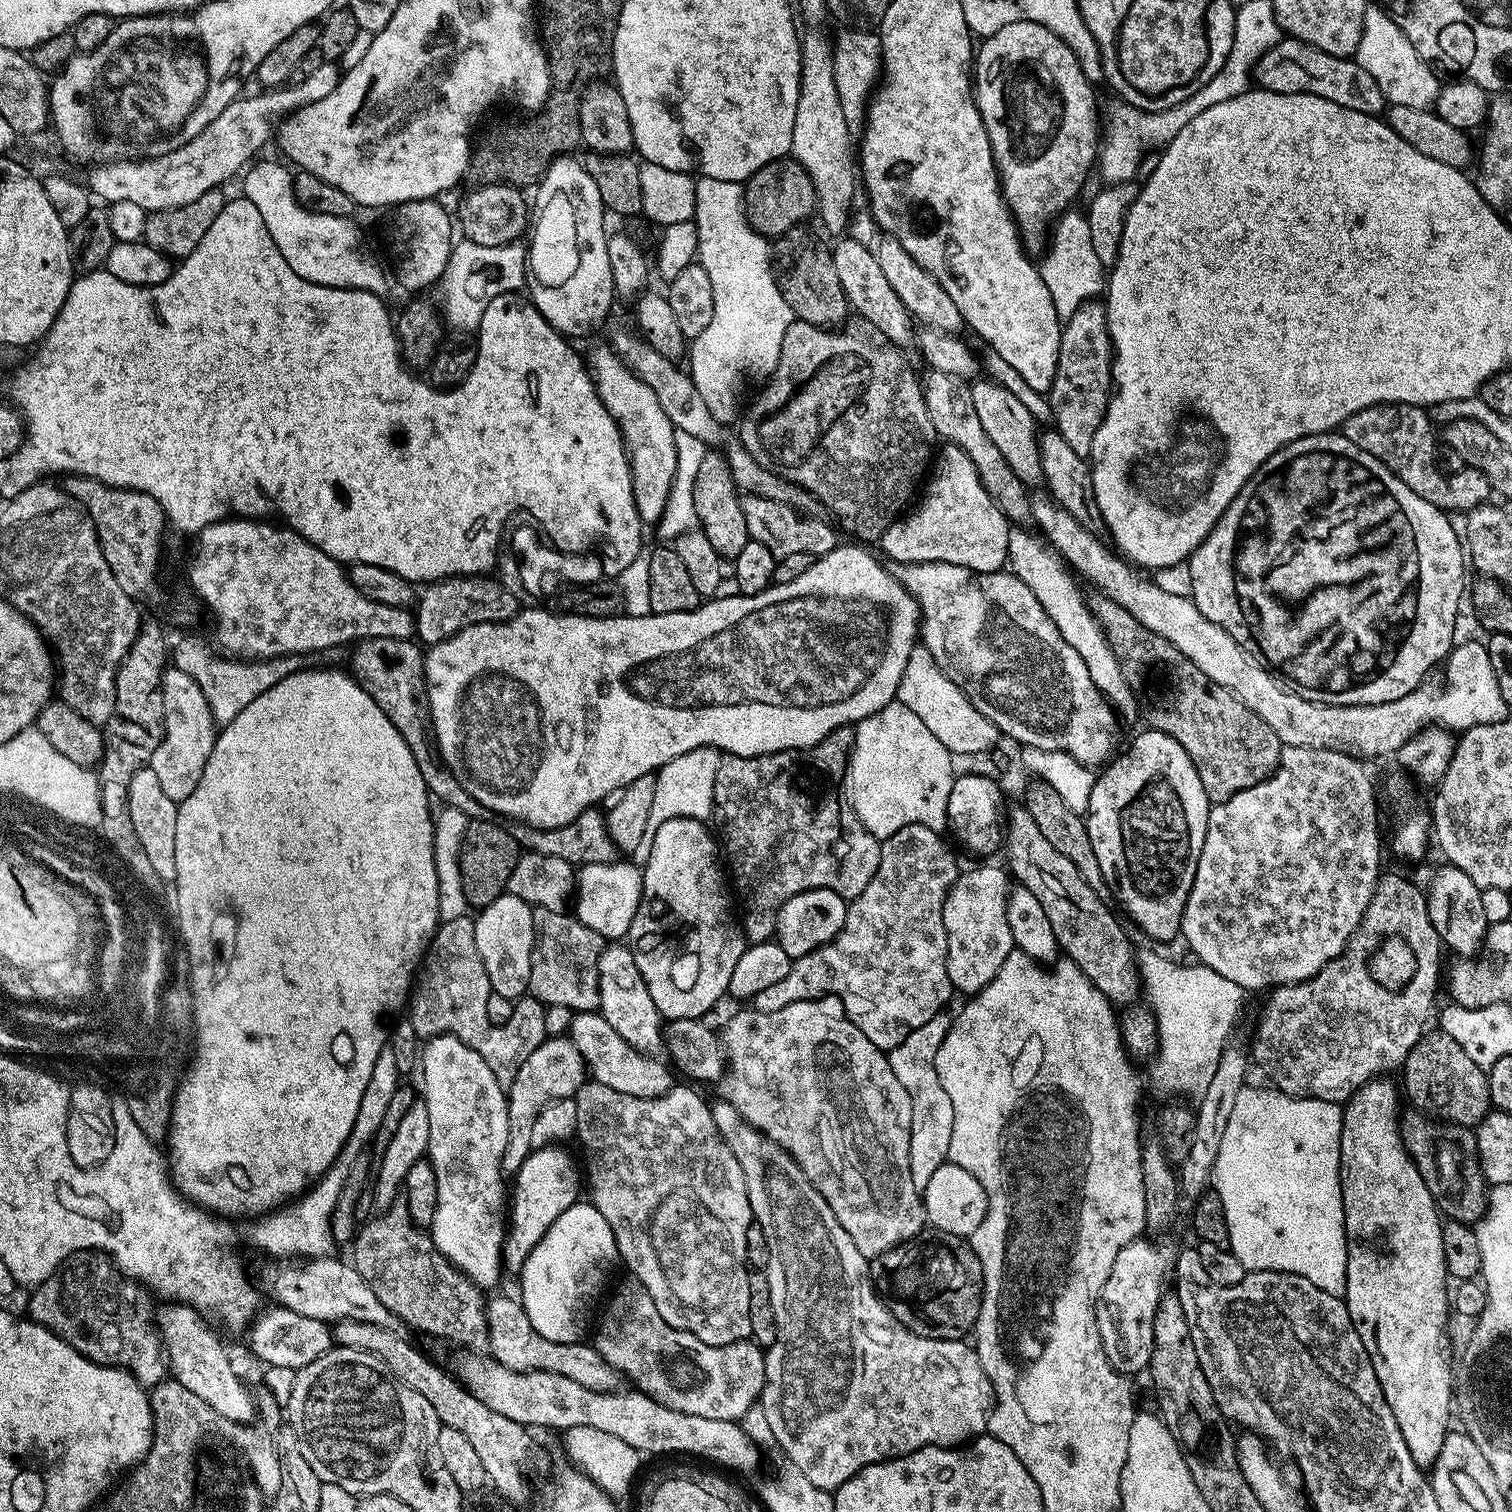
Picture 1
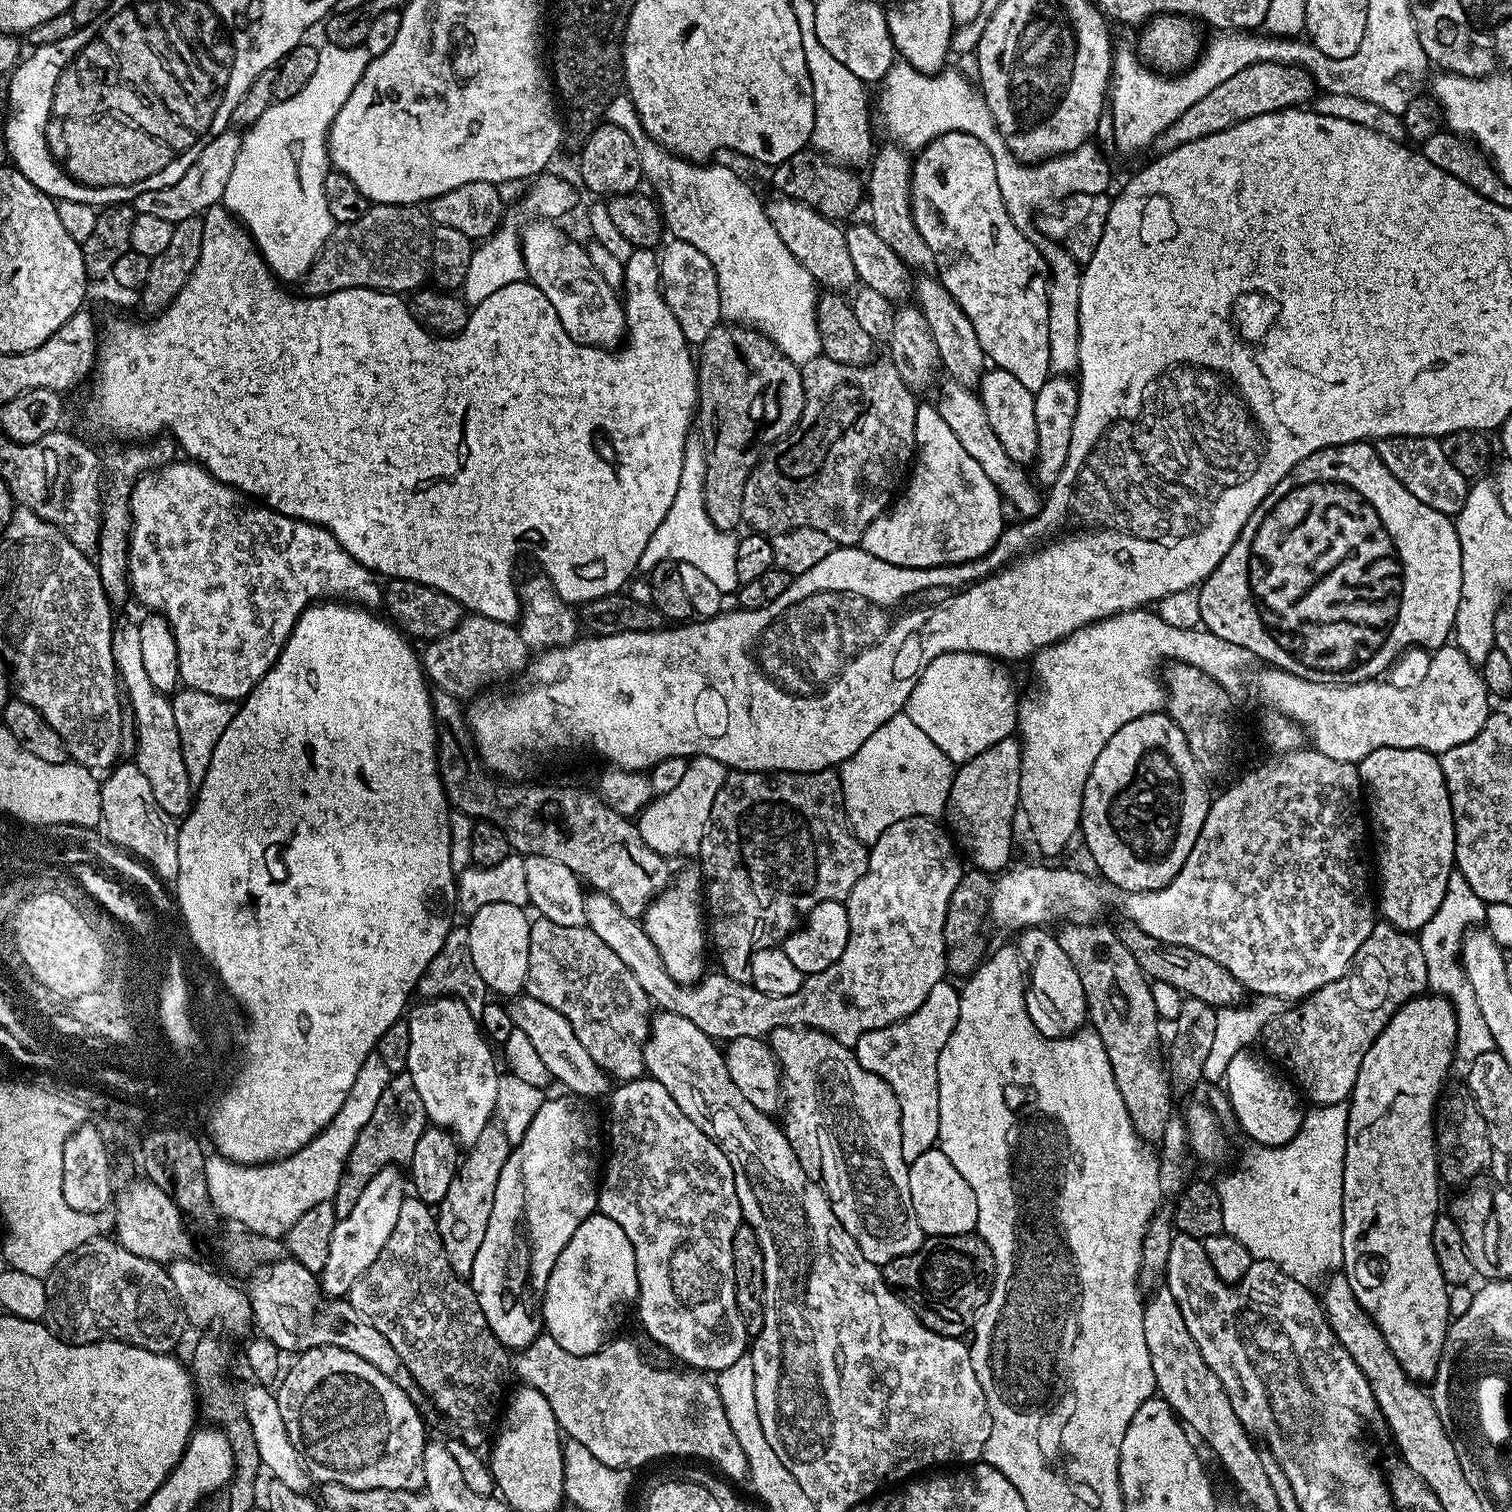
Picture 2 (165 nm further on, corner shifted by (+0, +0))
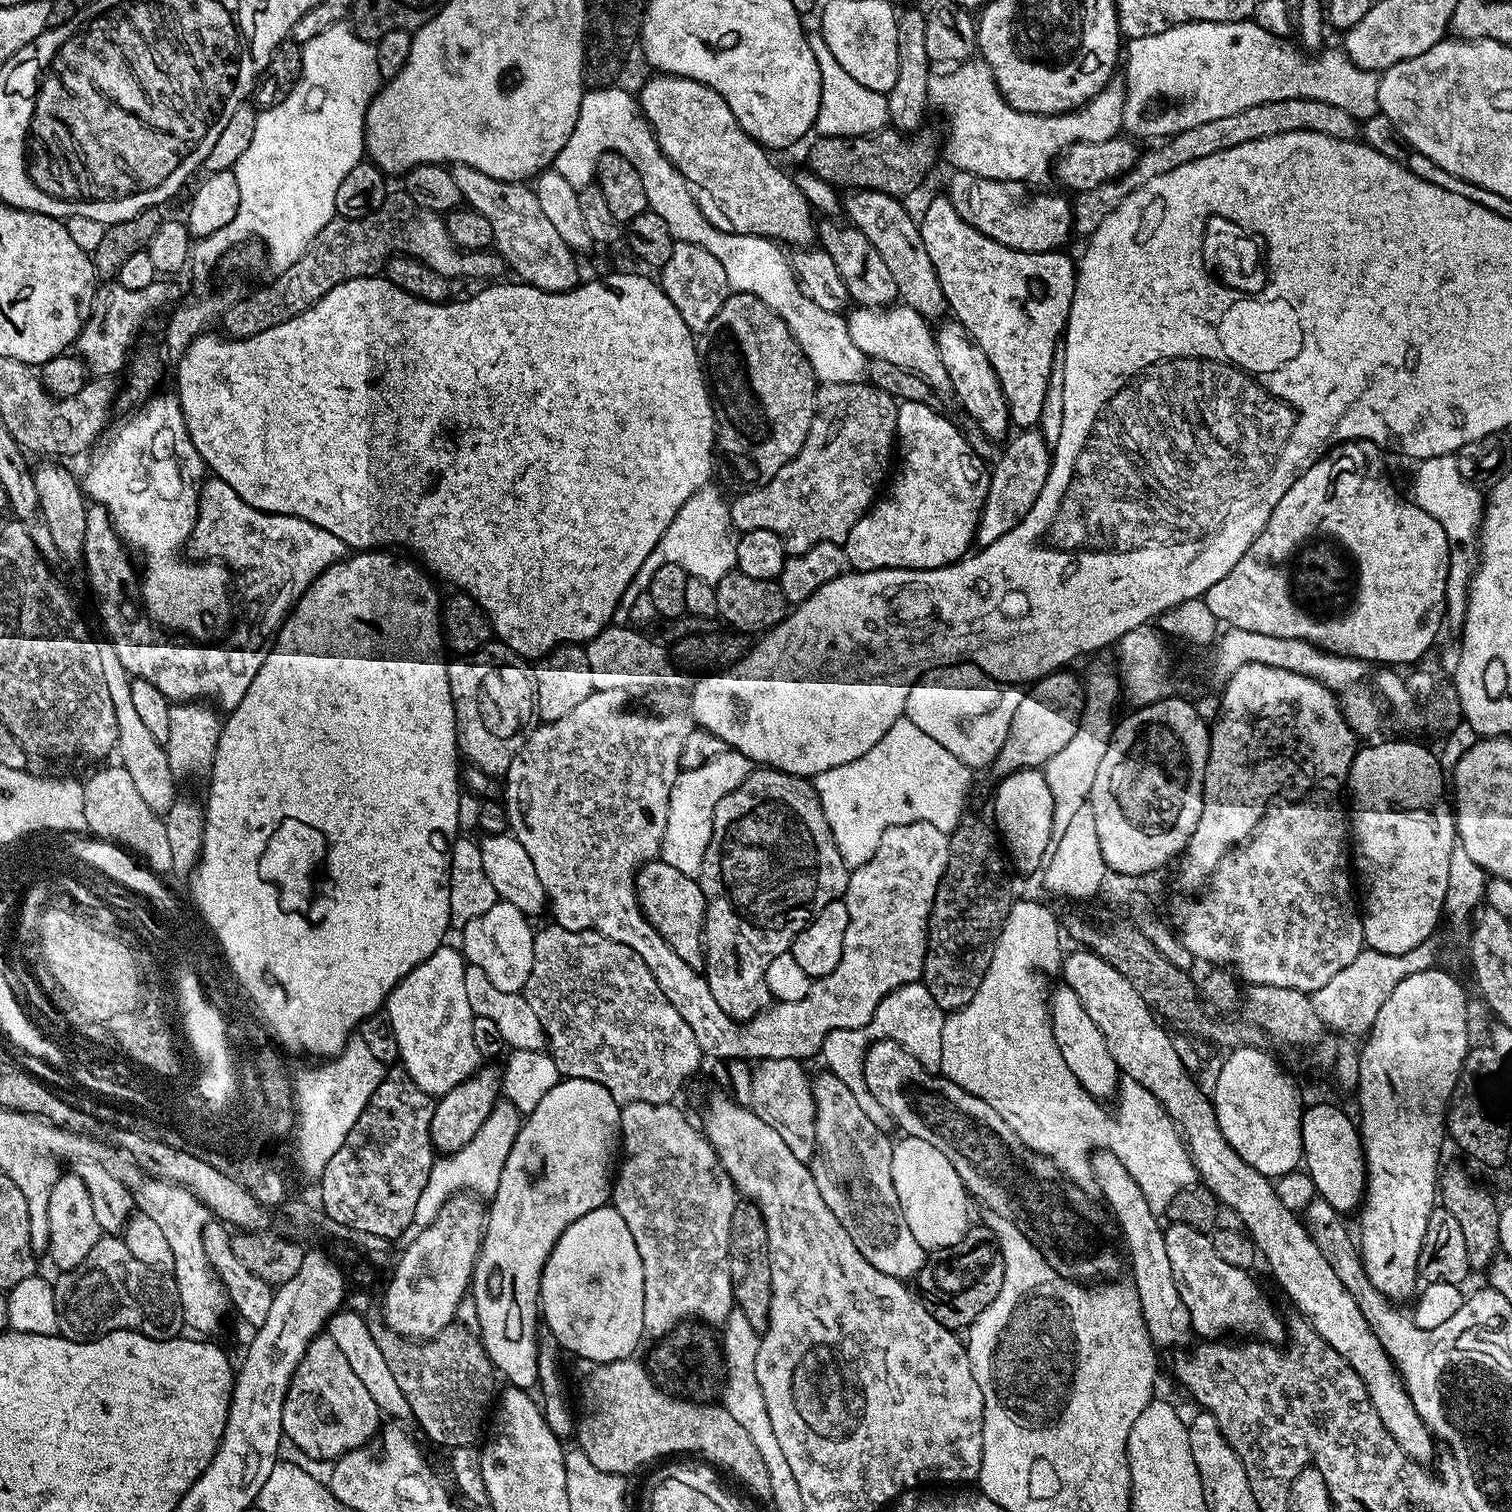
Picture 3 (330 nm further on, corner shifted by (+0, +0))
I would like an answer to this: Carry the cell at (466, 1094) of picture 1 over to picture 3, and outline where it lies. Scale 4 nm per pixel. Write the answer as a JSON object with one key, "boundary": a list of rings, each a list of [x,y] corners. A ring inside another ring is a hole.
{"boundary":[[[441,946],[434,950],[434,954],[426,958],[426,962],[410,970],[410,974],[406,974],[406,978],[402,978],[398,986],[394,986],[386,1001],[386,1015],[396,1031],[400,1060],[407,1077],[433,1098],[445,1096],[450,1090],[454,1090],[454,1086],[468,1080],[482,1064],[482,1058],[474,1046],[473,1014],[470,1010],[470,1001],[466,998],[464,954],[459,947],[448,947]]]}

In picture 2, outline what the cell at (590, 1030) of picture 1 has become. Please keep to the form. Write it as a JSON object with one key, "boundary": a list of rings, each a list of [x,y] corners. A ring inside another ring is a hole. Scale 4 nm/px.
{"boundary":[[[527,994],[521,995],[513,1004],[516,1005],[511,1005],[510,1008],[512,1021],[516,1023],[519,1032],[526,1034],[526,1038],[530,1038],[534,1050],[538,1050],[542,1063],[546,1065],[546,1070],[550,1070],[552,1079],[557,1085],[565,1084],[573,1092],[571,1093],[573,1097],[600,1095],[603,1097],[609,1091],[608,1073],[601,1070],[598,1062],[590,1058],[590,1054],[586,1054],[586,1046],[578,1042],[578,1034],[574,1034],[570,1022],[566,1022],[566,1018],[558,1014],[558,1010],[546,1006],[546,1002],[538,1002],[533,996]]]}

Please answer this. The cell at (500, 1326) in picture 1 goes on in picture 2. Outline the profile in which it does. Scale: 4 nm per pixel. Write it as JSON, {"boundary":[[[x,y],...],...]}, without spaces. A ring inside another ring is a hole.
{"boundary":[[[541,1334],[534,1342],[530,1342],[530,1346],[526,1346],[515,1353],[514,1372],[517,1377],[521,1376],[520,1380],[525,1385],[538,1390],[546,1398],[550,1404],[550,1409],[554,1412],[554,1418],[557,1420],[557,1426],[561,1433],[567,1439],[582,1442],[582,1446],[586,1446],[586,1450],[590,1450],[590,1454],[594,1454],[594,1458],[598,1458],[598,1462],[602,1462],[606,1466],[637,1470],[636,1468],[642,1467],[643,1464],[648,1464],[651,1460],[660,1460],[663,1456],[697,1456],[700,1460],[713,1460],[730,1479],[747,1481],[748,1463],[746,1462],[746,1454],[742,1454],[742,1446],[738,1446],[738,1438],[734,1438],[734,1430],[730,1430],[730,1422],[726,1422],[726,1410],[722,1410],[722,1398],[718,1394],[715,1383],[707,1375],[697,1374],[692,1370],[679,1372],[676,1368],[659,1368],[658,1365],[651,1364],[640,1353],[640,1348],[634,1341],[615,1340],[605,1343],[604,1347],[599,1348],[597,1352],[583,1356],[582,1354],[570,1354],[570,1350],[566,1350],[564,1345],[554,1342],[552,1336]]]}

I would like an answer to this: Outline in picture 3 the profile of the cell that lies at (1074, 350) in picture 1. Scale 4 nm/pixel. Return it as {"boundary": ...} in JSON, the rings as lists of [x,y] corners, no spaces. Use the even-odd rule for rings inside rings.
{"boundary":[[[1020,430],[1015,434],[1016,437],[1013,435],[1003,445],[1005,448],[1002,448],[995,461],[996,469],[991,469],[988,496],[978,517],[981,530],[989,532],[989,537],[992,538],[1014,530],[1014,526],[1018,526],[1026,518],[1038,494],[1042,494],[1042,486],[1046,486],[1046,478],[1052,465],[1053,449],[1046,443],[1039,430]]]}

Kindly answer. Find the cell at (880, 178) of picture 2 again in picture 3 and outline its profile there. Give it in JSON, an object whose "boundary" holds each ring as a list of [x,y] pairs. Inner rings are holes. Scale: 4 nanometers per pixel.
{"boundary":[[[916,8],[901,11],[898,22],[898,79],[886,95],[888,97],[888,123],[901,134],[911,134],[925,123],[924,115],[930,112],[928,87],[934,74],[934,65],[926,54],[926,15]]]}

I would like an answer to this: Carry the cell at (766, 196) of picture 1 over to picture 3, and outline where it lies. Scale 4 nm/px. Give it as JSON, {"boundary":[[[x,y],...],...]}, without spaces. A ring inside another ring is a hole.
{"boundary":[[[889,126],[874,132],[870,136],[820,136],[812,144],[808,152],[806,168],[818,178],[824,179],[837,190],[863,190],[865,192],[881,192],[887,196],[905,198],[928,176],[928,171],[936,164],[936,155],[942,152],[942,148],[936,145],[936,136],[928,129],[928,126],[907,136]]]}

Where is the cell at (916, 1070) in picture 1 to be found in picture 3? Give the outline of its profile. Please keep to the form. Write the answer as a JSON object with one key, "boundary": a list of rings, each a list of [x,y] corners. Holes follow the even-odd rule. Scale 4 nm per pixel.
{"boundary":[[[923,982],[902,986],[891,992],[886,998],[882,998],[882,1002],[878,1004],[878,1010],[874,1010],[874,1018],[870,1018],[870,1022],[866,1022],[866,1026],[850,1030],[834,1030],[826,1037],[824,1045],[819,1050],[819,1055],[824,1056],[823,1067],[834,1073],[842,1082],[846,1082],[846,1086],[850,1086],[853,1090],[864,1090],[866,1089],[864,1056],[868,1053],[868,1047],[880,1040],[893,1040],[895,1044],[901,1044],[911,1056],[918,1058],[918,1062],[922,1062],[922,1066],[927,1072],[939,1073],[942,1062],[942,1026],[945,1015],[944,1009],[938,1006],[938,1002],[934,1002],[930,990],[926,990]]]}

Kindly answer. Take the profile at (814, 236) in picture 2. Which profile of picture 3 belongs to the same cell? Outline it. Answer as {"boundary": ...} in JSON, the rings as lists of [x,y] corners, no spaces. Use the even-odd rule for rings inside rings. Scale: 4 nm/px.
{"boundary":[[[656,74],[653,75],[653,77],[653,80],[646,81],[644,89],[642,89],[641,92],[638,92],[638,99],[640,101],[640,110],[644,113],[644,117],[647,118],[649,126],[652,127],[652,132],[656,136],[656,141],[660,147],[660,153],[662,153],[662,155],[684,175],[685,180],[688,181],[693,189],[699,190],[699,188],[701,188],[701,190],[716,203],[717,210],[728,219],[727,227],[731,229],[731,231],[738,233],[740,236],[762,236],[769,240],[777,241],[784,246],[789,246],[788,244],[796,244],[792,246],[811,245],[813,241],[817,239],[817,221],[815,219],[812,220],[812,216],[814,217],[813,207],[809,205],[806,198],[803,197],[802,191],[795,185],[793,177],[789,175],[788,172],[787,174],[784,173],[783,170],[768,157],[771,155],[760,147],[760,143],[754,138],[750,138],[746,134],[746,130],[742,130],[742,126],[738,126],[738,118],[734,118],[734,114],[726,101],[710,86],[699,84],[693,80],[687,80],[681,76]]]}

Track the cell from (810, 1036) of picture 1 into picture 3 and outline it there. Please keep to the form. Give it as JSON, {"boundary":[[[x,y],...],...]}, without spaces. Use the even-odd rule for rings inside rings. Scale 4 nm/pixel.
{"boundary":[[[824,1070],[821,1076],[811,1081],[812,1094],[816,1103],[816,1143],[818,1145],[815,1154],[813,1154],[810,1167],[812,1169],[812,1177],[814,1182],[818,1182],[818,1194],[822,1194],[822,1202],[826,1202],[826,1206],[830,1206],[830,1214],[834,1214],[834,1218],[838,1218],[838,1222],[842,1222],[842,1226],[846,1230],[846,1234],[850,1234],[850,1242],[854,1242],[854,1246],[858,1246],[858,1250],[862,1254],[862,1258],[866,1258],[866,1262],[870,1262],[870,1266],[874,1266],[874,1270],[882,1270],[882,1274],[892,1276],[895,1280],[905,1282],[911,1281],[922,1270],[926,1259],[926,1250],[922,1246],[918,1246],[918,1242],[914,1242],[914,1236],[910,1234],[910,1228],[906,1226],[906,1222],[900,1213],[898,1206],[898,1196],[894,1194],[894,1184],[890,1178],[890,1162],[892,1161],[893,1141],[888,1140],[888,1136],[868,1117],[866,1109],[860,1105],[857,1093],[850,1087],[846,1086],[846,1082],[842,1082],[834,1073]]]}

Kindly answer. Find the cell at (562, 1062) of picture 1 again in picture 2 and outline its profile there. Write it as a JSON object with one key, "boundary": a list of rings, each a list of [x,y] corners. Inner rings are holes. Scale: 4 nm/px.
{"boundary":[[[489,1122],[486,1130],[478,1134],[478,1142],[467,1149],[458,1175],[454,1182],[450,1182],[450,1190],[446,1190],[446,1198],[442,1198],[435,1209],[438,1234],[446,1250],[446,1258],[457,1276],[471,1277],[474,1257],[478,1254],[478,1246],[482,1246],[486,1225],[490,1223],[490,1210],[494,1206],[498,1177],[502,1175],[502,1166],[506,1166],[509,1151],[508,1139],[499,1123]]]}

